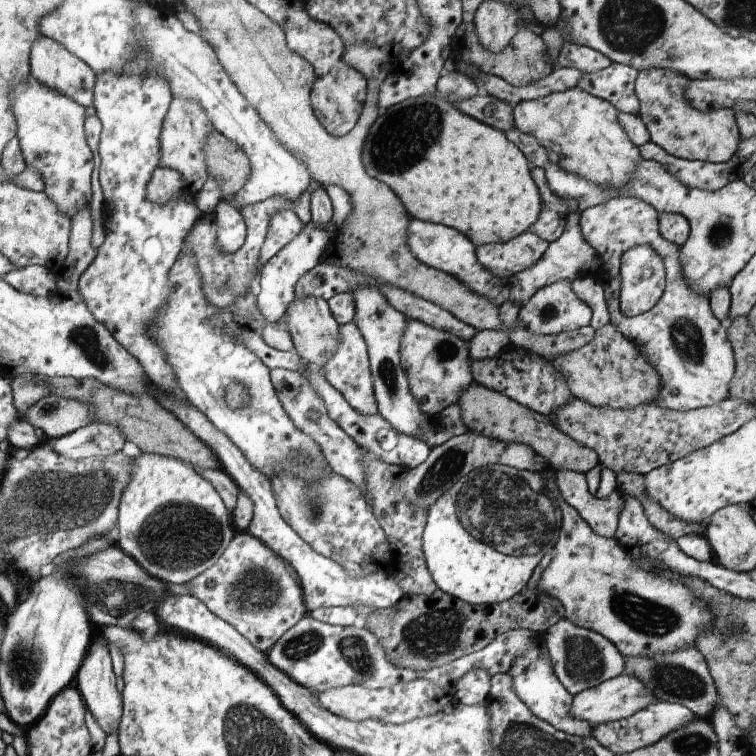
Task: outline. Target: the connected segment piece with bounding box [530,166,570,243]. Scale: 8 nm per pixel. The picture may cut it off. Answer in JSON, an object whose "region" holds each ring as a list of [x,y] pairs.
{"region":[[[532,166],[531,174],[539,187],[542,196],[543,210],[540,218],[531,226],[530,230],[547,239],[549,243],[558,241],[566,232],[567,215],[570,210],[566,203],[551,189],[547,182],[546,171],[543,168]]]}

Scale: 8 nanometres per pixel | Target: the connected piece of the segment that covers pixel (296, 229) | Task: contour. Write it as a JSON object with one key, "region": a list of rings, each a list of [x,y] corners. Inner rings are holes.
{"region":[[[288,208],[279,210],[271,218],[269,232],[266,242],[262,248],[262,260],[267,261],[288,245],[302,230],[304,230],[305,222]]]}

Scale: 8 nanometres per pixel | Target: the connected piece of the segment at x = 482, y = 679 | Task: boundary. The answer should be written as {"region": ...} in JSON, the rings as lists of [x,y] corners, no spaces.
{"region":[[[486,669],[469,670],[456,685],[455,702],[472,706],[489,696],[492,674]]]}

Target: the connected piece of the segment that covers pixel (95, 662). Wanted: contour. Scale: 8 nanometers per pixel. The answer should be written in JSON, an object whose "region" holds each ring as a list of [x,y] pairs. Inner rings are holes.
{"region":[[[99,633],[96,640],[92,642],[78,677],[76,677],[76,684],[84,695],[84,702],[87,702],[88,710],[94,715],[105,733],[110,732],[114,726],[117,726],[118,729],[123,716],[123,697],[116,688],[116,677],[112,671],[112,661],[107,644],[107,639]]]}

